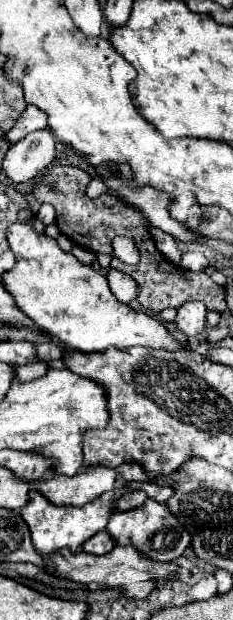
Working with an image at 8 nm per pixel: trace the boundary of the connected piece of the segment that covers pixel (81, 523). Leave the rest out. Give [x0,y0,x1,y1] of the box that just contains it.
[21,493,117,557]

